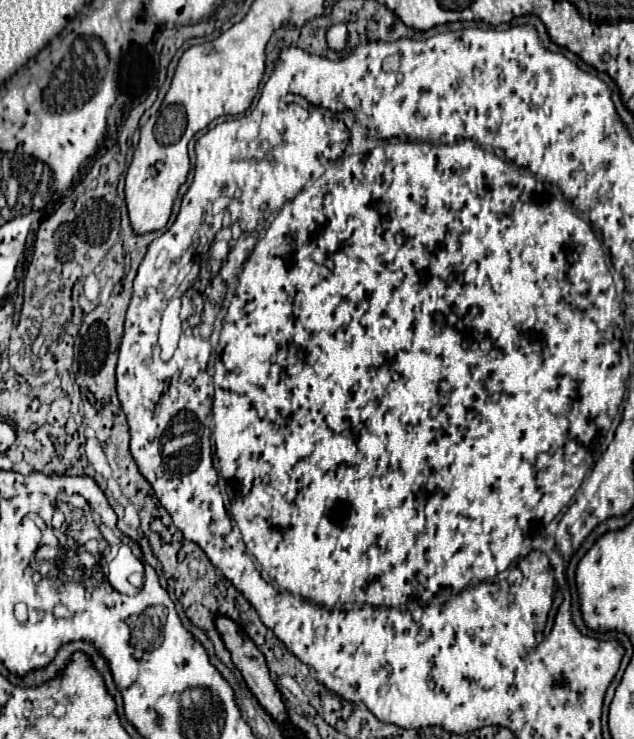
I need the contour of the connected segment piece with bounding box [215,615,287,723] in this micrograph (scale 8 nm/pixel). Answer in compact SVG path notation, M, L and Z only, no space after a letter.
M217 615L215 617L215 627L225 643L225 647L229 649L231 657L233 657L233 663L235 667L241 671L247 687L251 689L251 693L259 699L259 703L267 709L267 713L277 721L277 723L287 723L287 713L285 713L285 703L281 699L281 693L277 691L277 685L273 683L271 675L269 675L269 669L267 669L267 663L265 663L265 657L263 653L257 649L257 645L249 639L249 635L243 631L241 625L237 625L233 619L225 617L225 615Z

